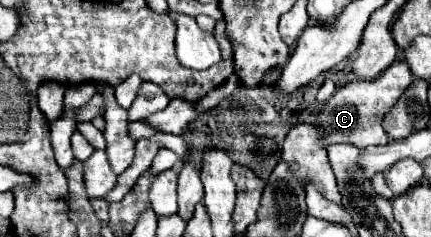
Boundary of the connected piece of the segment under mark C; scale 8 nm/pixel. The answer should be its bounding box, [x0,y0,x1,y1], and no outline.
[317,61,413,149]

